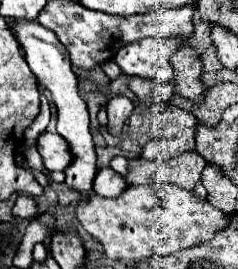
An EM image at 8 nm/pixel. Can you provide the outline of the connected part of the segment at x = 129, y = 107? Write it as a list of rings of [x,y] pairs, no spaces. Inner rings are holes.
[[[113,97],[109,101],[109,105],[107,105],[107,115],[109,115],[107,129],[113,137],[121,137],[123,125],[129,119],[131,111],[133,111],[133,103],[127,97]]]

